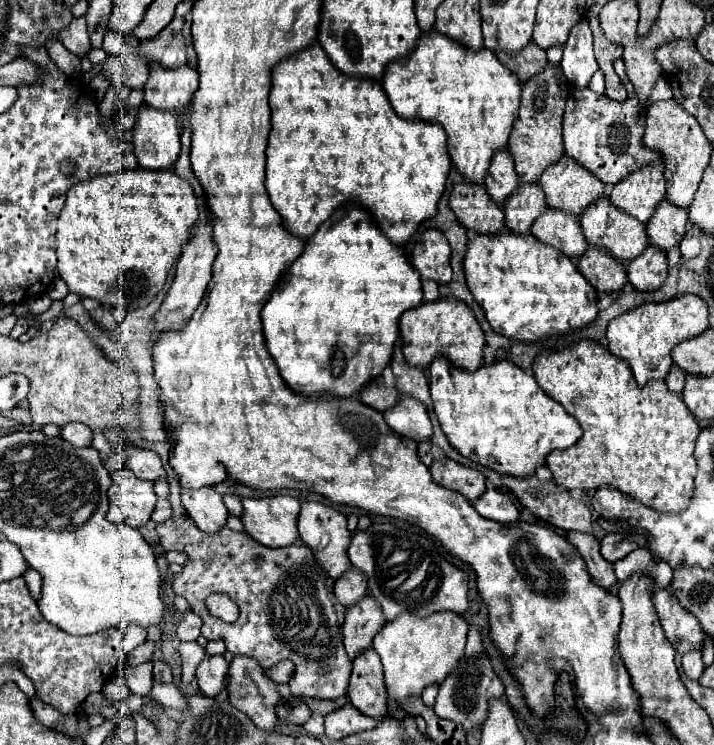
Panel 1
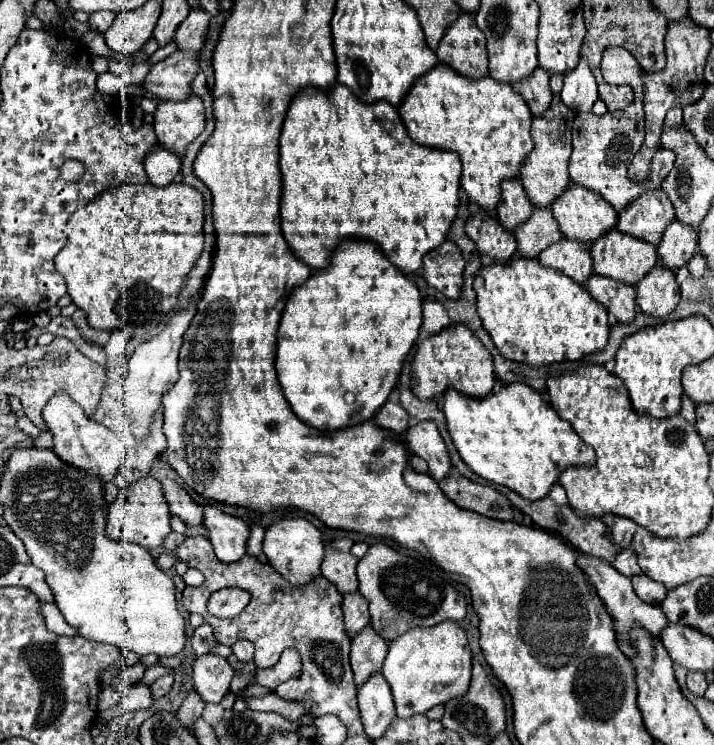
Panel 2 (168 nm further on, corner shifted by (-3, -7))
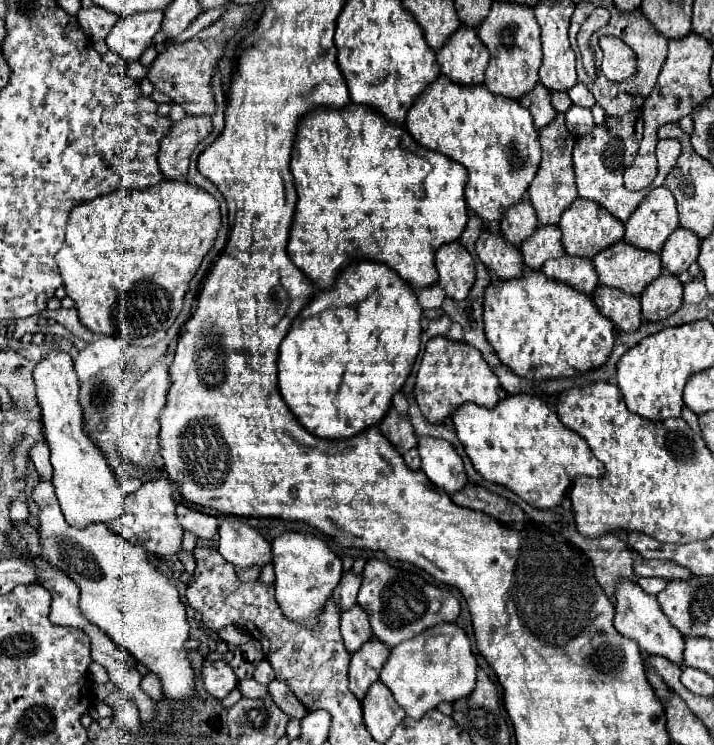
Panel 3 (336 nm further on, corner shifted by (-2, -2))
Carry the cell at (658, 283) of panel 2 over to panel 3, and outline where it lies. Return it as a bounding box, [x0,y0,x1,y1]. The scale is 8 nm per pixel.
[641,272,683,322]

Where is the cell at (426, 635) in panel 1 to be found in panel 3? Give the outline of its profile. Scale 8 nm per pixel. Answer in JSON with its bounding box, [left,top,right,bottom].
[381,622,477,720]

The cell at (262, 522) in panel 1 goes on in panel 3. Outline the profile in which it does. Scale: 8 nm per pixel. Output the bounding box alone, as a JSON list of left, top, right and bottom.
[273,532,341,628]

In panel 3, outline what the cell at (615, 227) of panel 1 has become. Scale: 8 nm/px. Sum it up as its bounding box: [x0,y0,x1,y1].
[593,242,661,296]

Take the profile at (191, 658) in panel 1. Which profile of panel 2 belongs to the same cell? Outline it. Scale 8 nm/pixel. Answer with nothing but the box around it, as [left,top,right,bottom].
[178,691,204,729]

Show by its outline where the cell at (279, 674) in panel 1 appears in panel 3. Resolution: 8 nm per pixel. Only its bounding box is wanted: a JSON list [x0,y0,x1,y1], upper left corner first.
[253,660,275,686]

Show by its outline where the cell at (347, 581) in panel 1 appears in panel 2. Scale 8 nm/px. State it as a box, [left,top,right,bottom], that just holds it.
[344,591,370,637]

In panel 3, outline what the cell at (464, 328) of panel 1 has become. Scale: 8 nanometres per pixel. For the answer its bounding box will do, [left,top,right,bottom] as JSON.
[415,336,499,424]

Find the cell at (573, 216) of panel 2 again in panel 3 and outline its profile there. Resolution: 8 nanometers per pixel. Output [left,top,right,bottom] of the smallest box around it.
[559,198,625,258]

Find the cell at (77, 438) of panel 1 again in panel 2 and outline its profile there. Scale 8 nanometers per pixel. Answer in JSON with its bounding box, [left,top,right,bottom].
[44,395,124,485]

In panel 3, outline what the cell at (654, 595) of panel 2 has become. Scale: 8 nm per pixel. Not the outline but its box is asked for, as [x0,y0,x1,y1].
[637,578,669,594]

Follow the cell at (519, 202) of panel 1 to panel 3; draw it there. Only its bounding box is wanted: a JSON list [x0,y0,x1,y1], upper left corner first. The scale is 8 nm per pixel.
[519,226,565,270]

